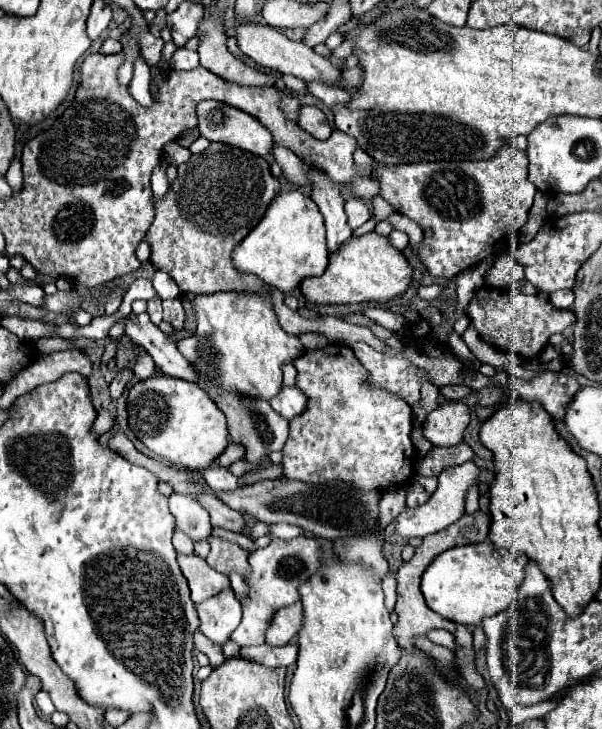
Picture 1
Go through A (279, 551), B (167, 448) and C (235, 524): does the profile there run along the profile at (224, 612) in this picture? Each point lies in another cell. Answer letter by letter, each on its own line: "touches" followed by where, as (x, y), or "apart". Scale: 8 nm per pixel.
A: touches (241, 615)
B: apart
C: apart

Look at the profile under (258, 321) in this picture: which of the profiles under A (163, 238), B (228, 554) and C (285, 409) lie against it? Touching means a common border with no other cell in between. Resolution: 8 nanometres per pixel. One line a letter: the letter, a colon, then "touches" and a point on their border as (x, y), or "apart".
A: touches (232, 291)
B: apart
C: touches (277, 393)

